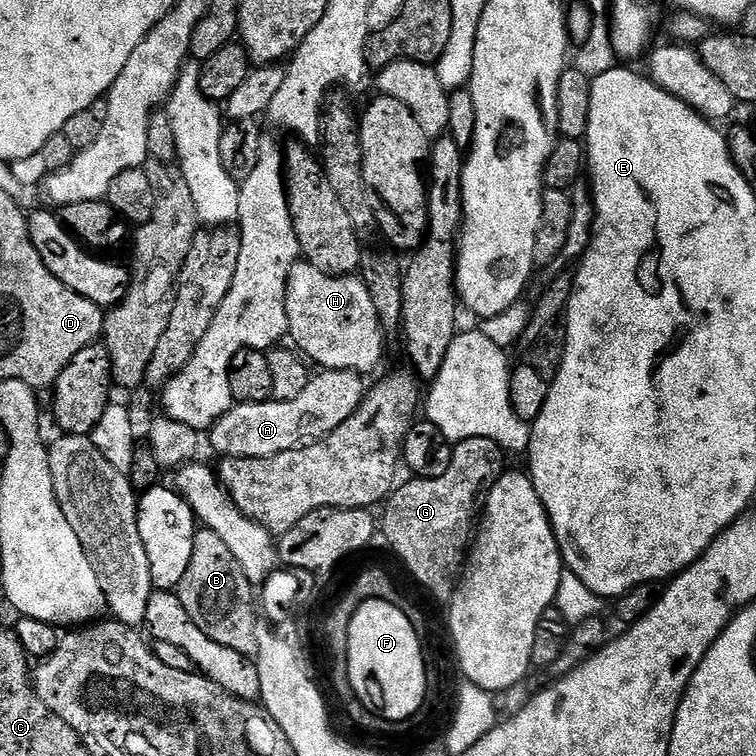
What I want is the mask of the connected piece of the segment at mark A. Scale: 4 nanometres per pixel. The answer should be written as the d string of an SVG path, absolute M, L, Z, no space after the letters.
M320 370L309 379L306 390L293 400L267 400L264 404L236 404L210 429L212 448L224 458L266 458L274 454L282 454L286 450L294 450L305 442L319 442L331 434L335 428L342 426L354 410L364 401L366 384L363 384L361 373L333 372Z

